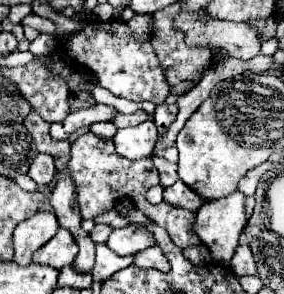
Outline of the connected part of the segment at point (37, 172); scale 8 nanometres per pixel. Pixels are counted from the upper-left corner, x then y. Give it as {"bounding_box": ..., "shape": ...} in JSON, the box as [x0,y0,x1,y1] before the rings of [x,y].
{"bounding_box":[28,153,56,187],"shape":[[[38,153],[38,157],[28,165],[28,177],[34,179],[40,187],[48,185],[54,179],[56,167],[54,167],[54,159],[46,153]]]}

